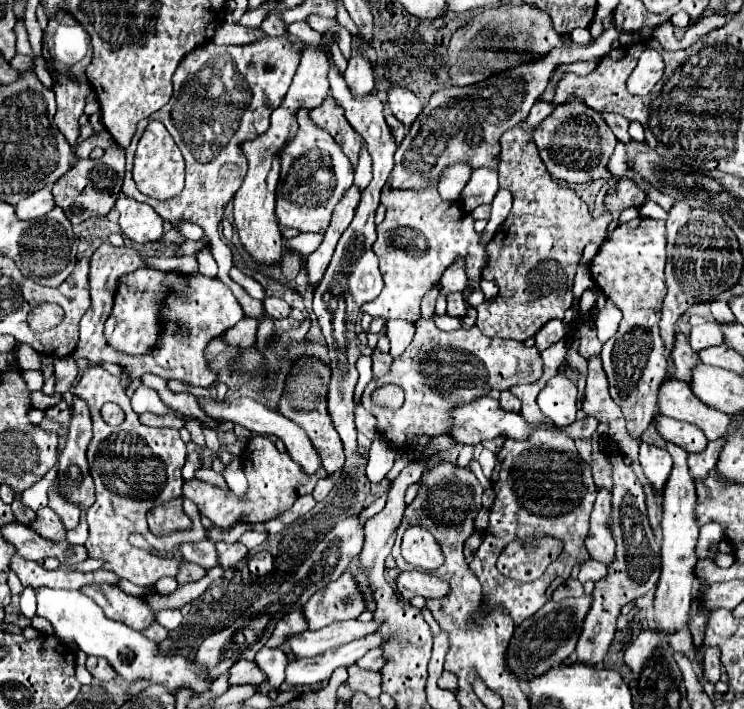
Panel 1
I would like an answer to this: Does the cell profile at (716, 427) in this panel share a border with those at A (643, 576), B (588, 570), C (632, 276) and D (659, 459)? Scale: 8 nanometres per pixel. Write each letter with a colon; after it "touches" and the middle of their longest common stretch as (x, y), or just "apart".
A: apart
B: apart
C: touches (656, 395)
D: apart

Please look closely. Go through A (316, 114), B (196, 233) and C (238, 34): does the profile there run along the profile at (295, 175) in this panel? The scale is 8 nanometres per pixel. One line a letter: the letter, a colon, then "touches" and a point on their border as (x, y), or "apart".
A: touches (332, 138)
B: apart
C: apart

